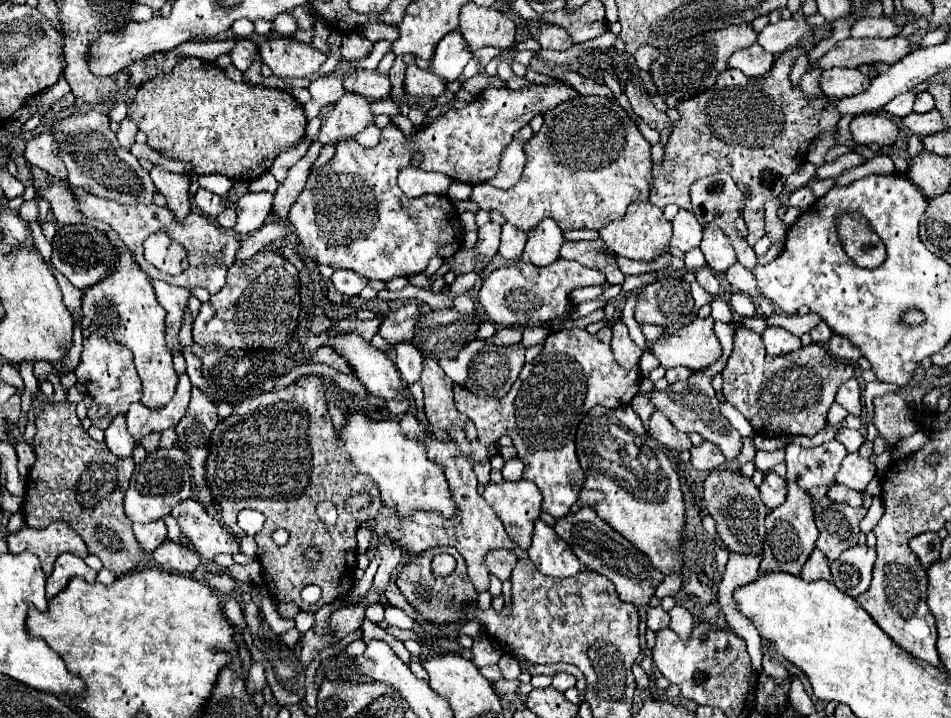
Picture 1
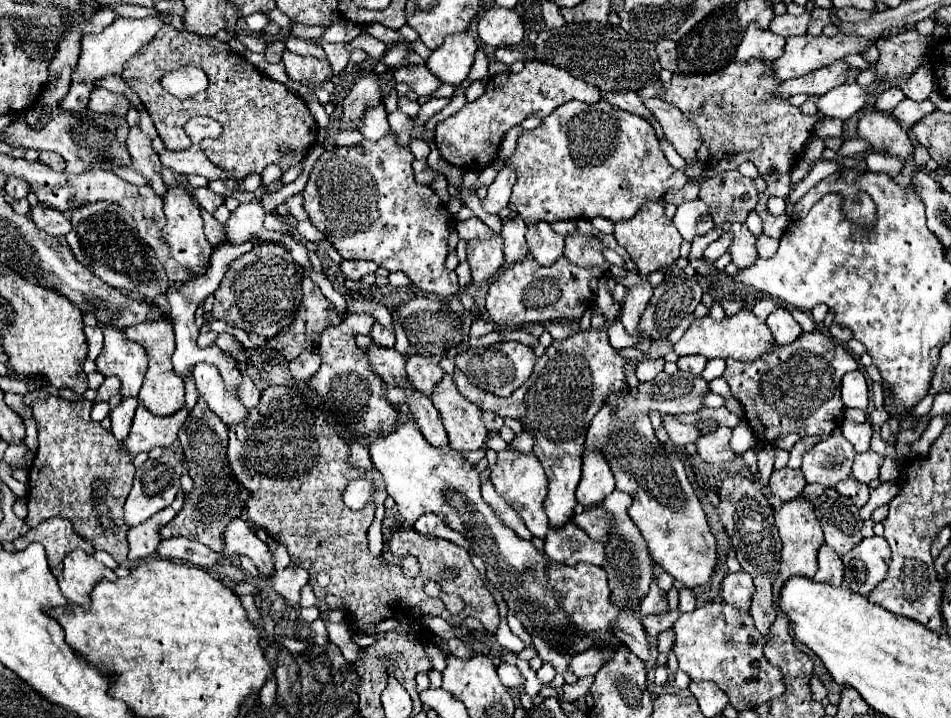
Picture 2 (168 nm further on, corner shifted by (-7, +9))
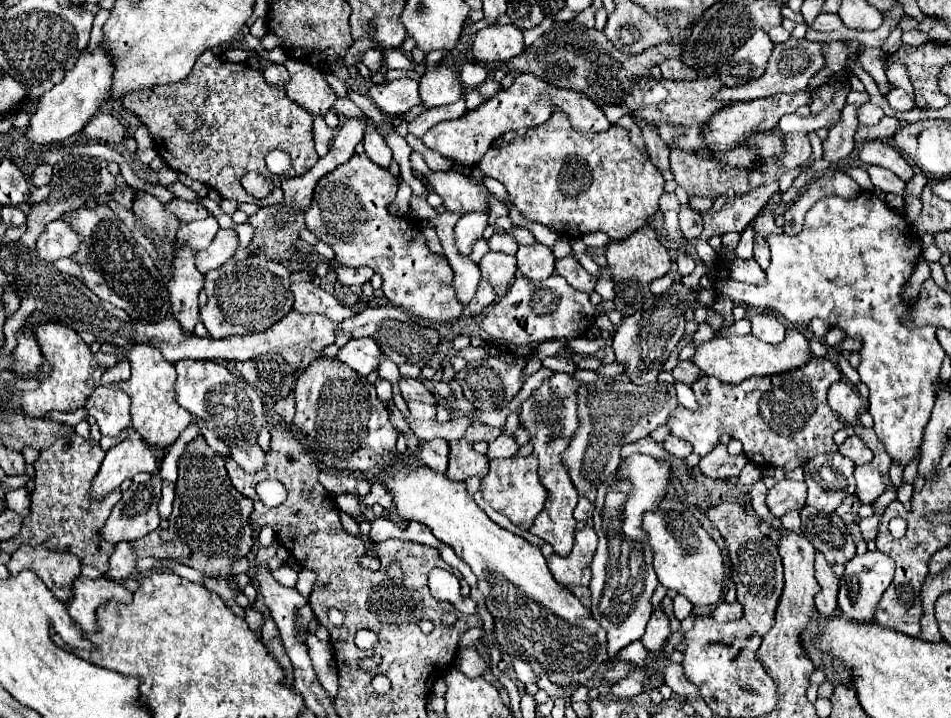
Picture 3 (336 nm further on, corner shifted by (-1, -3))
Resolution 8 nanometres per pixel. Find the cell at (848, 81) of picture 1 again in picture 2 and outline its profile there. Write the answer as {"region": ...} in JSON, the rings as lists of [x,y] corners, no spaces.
{"region":[[[839,60],[839,62],[831,64],[831,66],[825,66],[825,68],[819,68],[815,72],[809,72],[807,76],[781,82],[779,88],[777,88],[777,96],[783,96],[783,98],[795,96],[795,94],[821,96],[827,90],[843,84],[847,70],[849,70],[849,66],[843,60]]]}

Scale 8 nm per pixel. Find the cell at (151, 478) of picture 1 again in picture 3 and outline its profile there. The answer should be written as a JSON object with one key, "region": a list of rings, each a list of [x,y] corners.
{"region":[[[153,474],[151,480],[143,482],[143,484],[131,484],[131,488],[127,488],[123,492],[123,498],[113,506],[109,520],[103,526],[103,536],[105,540],[109,540],[111,544],[117,542],[133,542],[143,538],[145,534],[153,532],[159,526],[159,512],[157,512],[157,504],[161,500],[161,486],[163,480],[159,474]]]}

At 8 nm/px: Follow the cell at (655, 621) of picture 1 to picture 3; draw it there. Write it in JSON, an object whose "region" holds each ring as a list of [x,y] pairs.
{"region":[[[633,642],[633,644],[625,646],[625,648],[623,648],[623,652],[619,654],[619,658],[621,658],[621,660],[627,660],[627,662],[637,664],[637,666],[645,664],[647,656],[649,656],[649,650],[647,650],[641,642]]]}

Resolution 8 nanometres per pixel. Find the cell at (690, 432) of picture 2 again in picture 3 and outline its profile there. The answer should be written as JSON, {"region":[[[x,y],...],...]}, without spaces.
{"region":[[[669,436],[669,438],[663,442],[663,448],[665,448],[669,454],[677,456],[677,458],[687,458],[687,456],[693,452],[693,450],[691,450],[691,444],[685,442],[685,440],[681,440],[681,438],[677,438],[677,436]]]}

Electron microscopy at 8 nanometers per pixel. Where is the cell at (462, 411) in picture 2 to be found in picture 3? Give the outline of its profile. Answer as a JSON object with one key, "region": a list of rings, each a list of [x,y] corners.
{"region":[[[465,438],[449,442],[451,452],[449,452],[449,468],[447,476],[449,480],[467,480],[471,476],[483,478],[485,472],[489,470],[489,460],[487,456],[479,454],[473,450],[473,444]]]}

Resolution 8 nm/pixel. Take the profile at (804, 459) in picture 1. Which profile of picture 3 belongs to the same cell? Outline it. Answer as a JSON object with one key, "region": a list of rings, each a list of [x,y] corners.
{"region":[[[839,452],[819,454],[805,466],[805,484],[809,486],[807,504],[823,512],[833,512],[845,496],[855,492],[855,464]]]}

